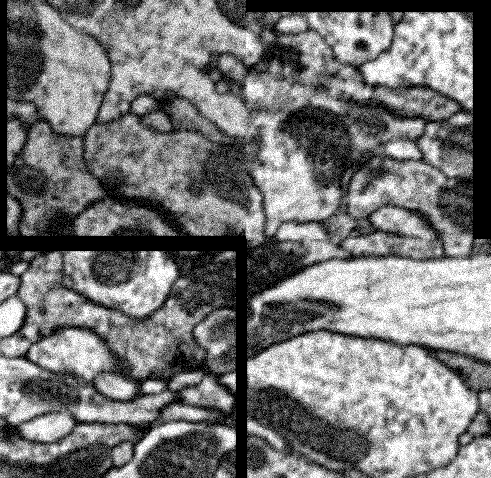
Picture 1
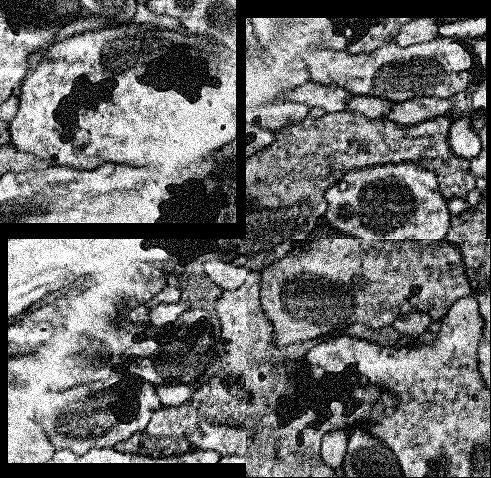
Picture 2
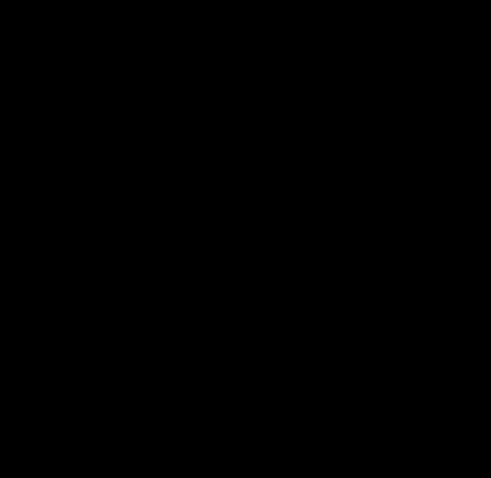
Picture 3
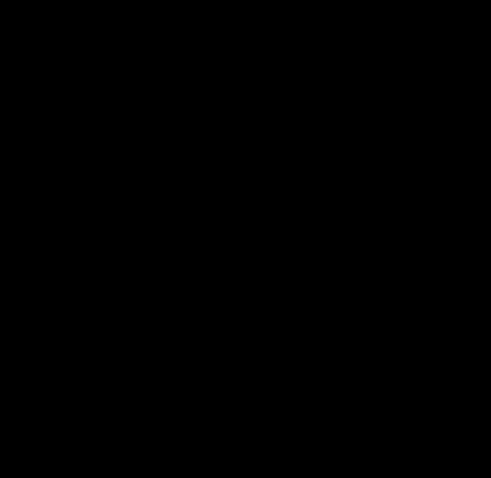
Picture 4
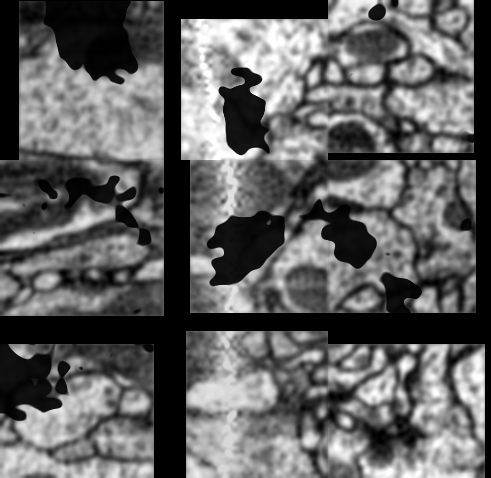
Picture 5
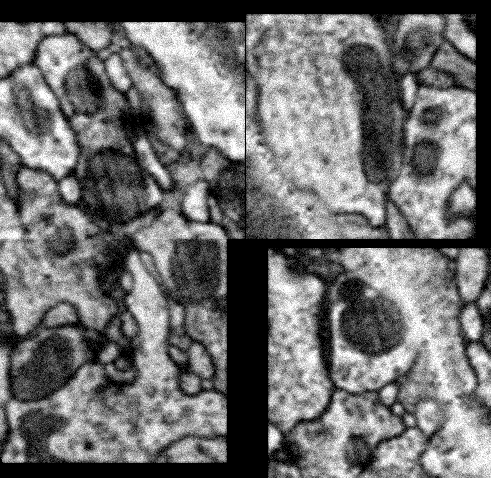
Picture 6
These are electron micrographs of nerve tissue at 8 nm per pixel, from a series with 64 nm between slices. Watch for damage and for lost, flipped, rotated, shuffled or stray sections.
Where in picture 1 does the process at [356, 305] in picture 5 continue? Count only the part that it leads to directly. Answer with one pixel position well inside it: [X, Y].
[159, 120]

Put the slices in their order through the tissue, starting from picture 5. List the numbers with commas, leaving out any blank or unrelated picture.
5, 6, 2, 1

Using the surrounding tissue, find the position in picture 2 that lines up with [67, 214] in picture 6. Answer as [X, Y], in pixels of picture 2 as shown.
[203, 405]

